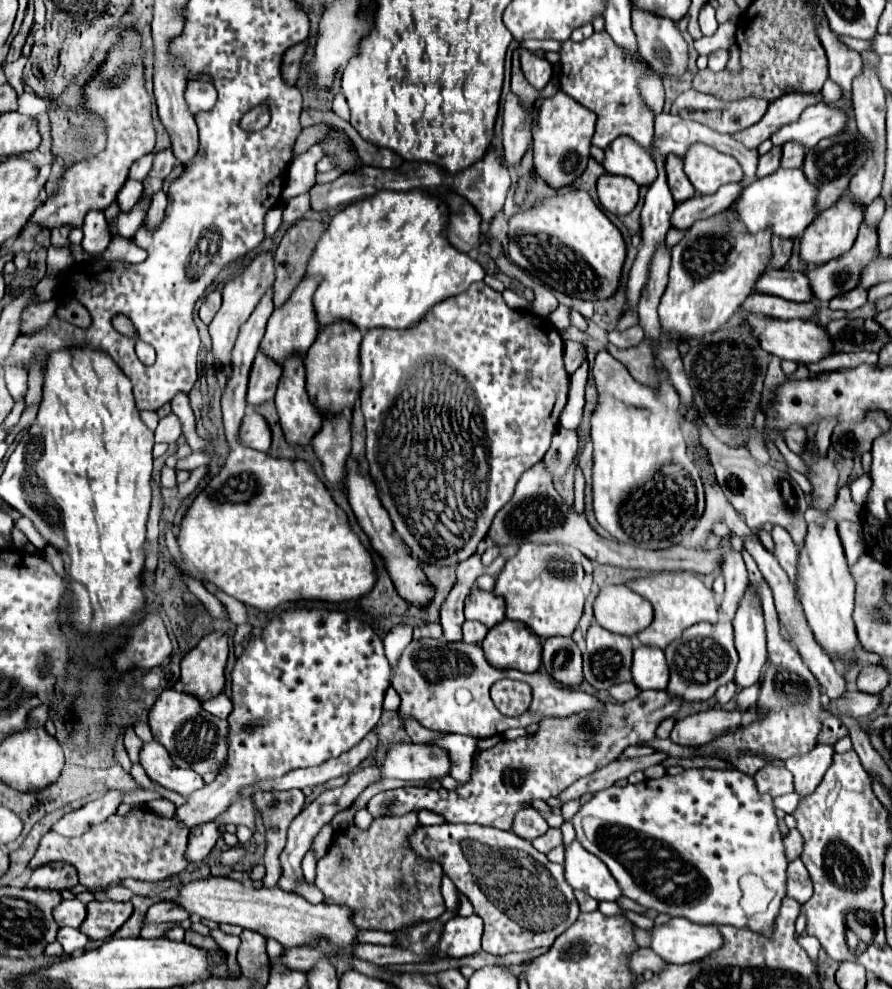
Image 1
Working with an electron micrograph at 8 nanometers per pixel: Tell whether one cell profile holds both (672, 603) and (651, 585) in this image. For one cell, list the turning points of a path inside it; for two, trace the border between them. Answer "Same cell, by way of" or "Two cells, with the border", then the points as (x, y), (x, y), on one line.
Same cell, by way of (663, 592)

